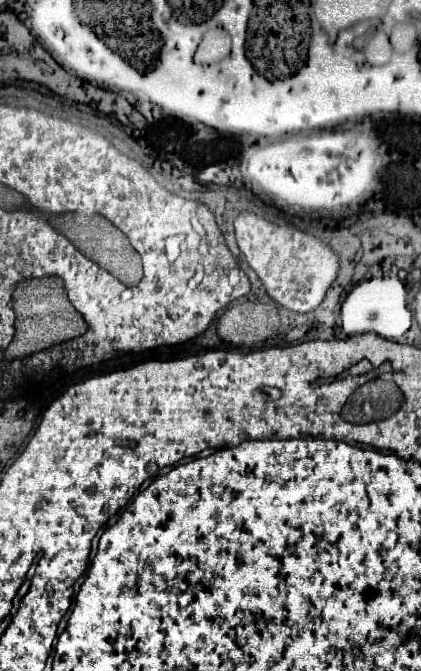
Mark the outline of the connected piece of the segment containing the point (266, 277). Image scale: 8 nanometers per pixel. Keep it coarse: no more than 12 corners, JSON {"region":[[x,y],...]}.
{"region":[[240,213],[244,259],[278,305],[308,313],[338,275],[326,243]]}

